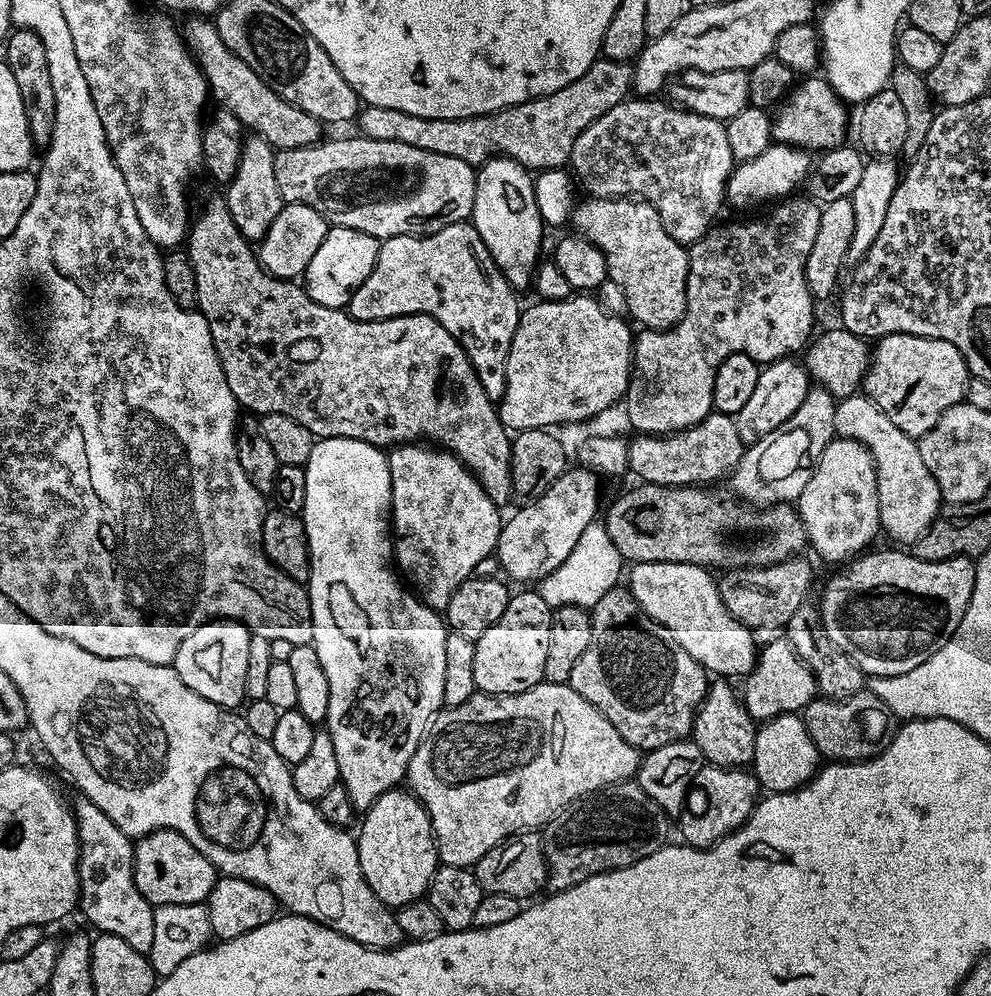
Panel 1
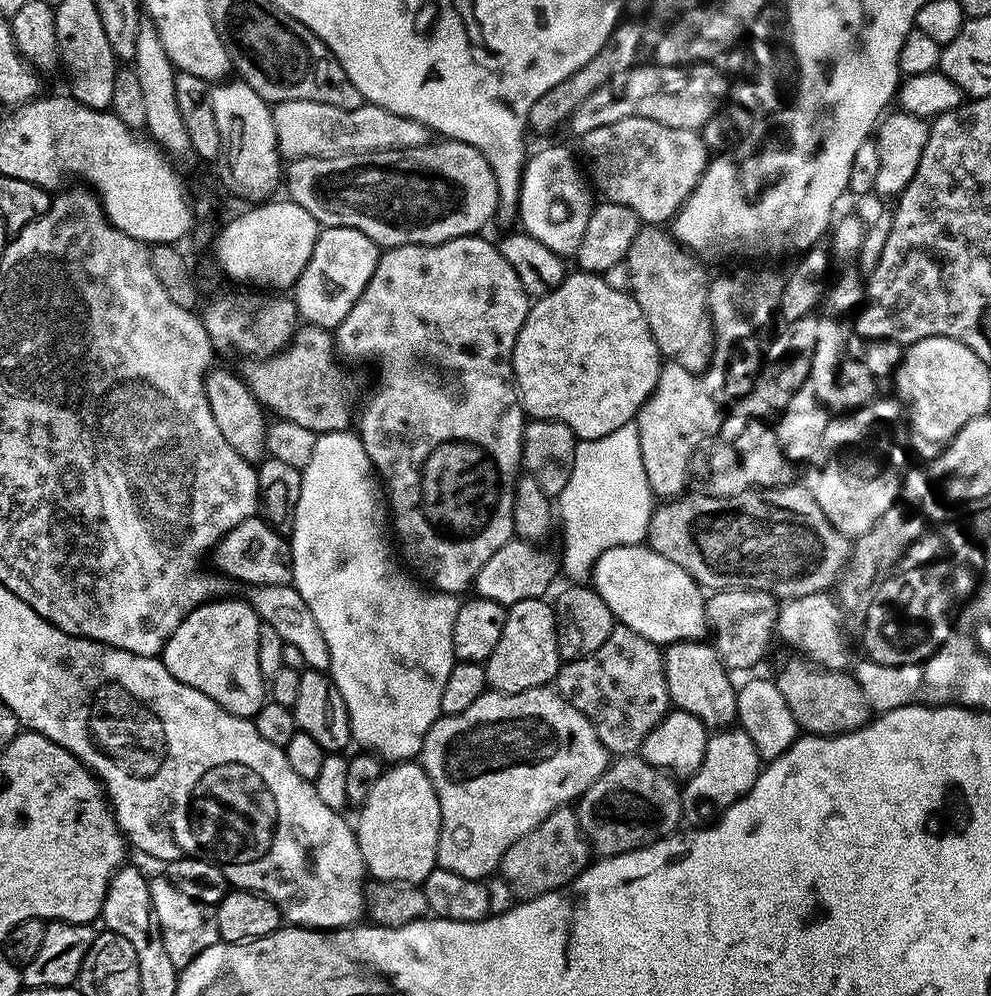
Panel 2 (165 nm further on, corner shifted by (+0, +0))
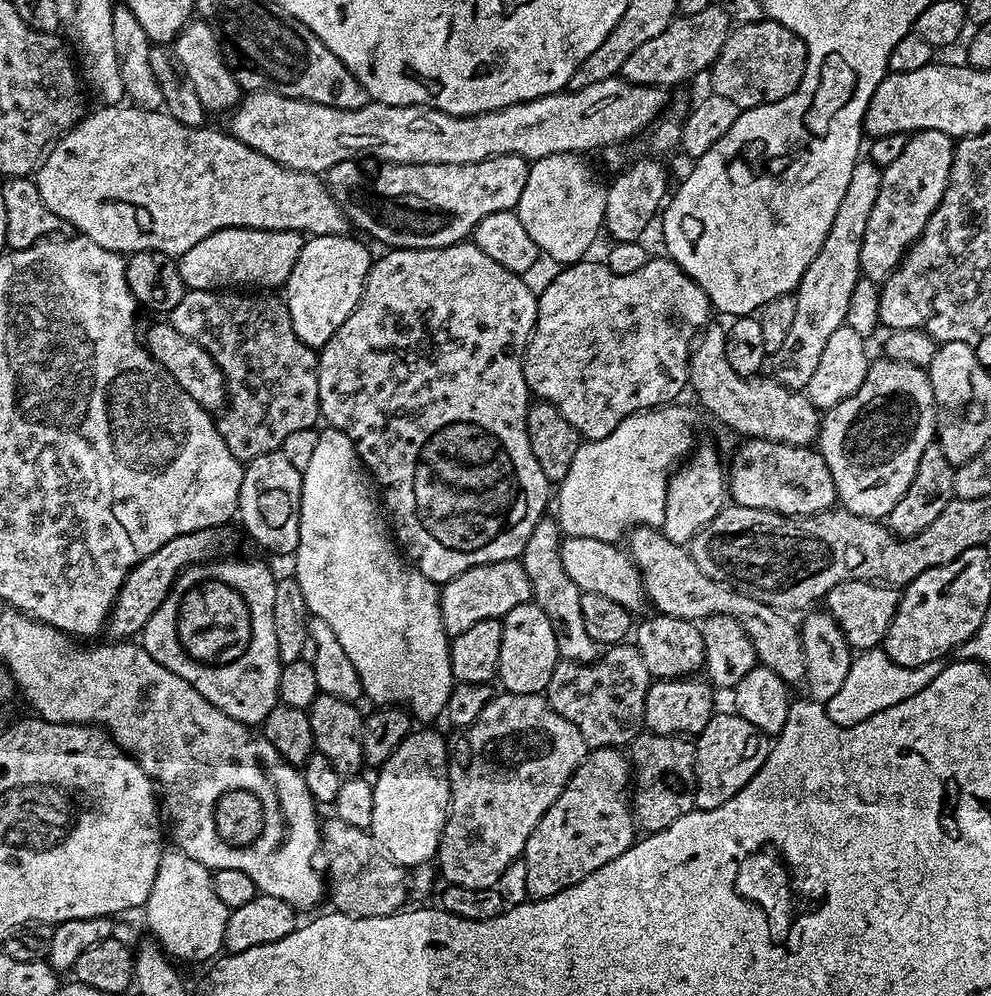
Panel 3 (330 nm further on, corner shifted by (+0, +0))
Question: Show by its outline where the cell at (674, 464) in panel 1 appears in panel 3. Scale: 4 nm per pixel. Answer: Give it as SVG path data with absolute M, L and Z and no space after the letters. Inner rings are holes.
M751 438L745 439L741 444L744 445L732 456L732 469L730 466L726 472L726 487L730 493L730 500L733 505L741 504L747 508L770 510L771 512L777 512L783 516L813 516L819 512L829 511L829 509L837 503L834 478L830 478L830 466L826 466L822 454L815 447L805 446L803 444L775 444L772 440L754 440Z

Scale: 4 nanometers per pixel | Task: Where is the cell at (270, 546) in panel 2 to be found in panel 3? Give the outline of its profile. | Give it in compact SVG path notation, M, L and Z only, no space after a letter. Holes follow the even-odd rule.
M227 527L207 528L206 530L194 530L190 534L178 534L178 538L170 538L166 546L158 546L154 554L142 558L138 566L126 574L122 586L118 590L118 598L114 602L112 612L108 615L106 632L113 641L124 642L129 638L136 638L143 633L146 622L162 606L166 594L170 594L172 584L188 568L194 564L211 562L221 555L220 552L228 544Z

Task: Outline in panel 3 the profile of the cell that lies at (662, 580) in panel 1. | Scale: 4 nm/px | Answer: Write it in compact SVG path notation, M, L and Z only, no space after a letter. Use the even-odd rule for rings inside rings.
M569 536L560 542L562 567L566 574L570 574L570 578L574 578L581 592L602 594L605 598L618 602L618 606L622 606L627 612L636 614L646 604L642 578L627 551L623 547L616 547L615 543L607 544L598 538Z

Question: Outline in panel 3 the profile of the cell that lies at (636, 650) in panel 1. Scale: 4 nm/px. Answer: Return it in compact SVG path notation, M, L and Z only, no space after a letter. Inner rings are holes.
M621 642L611 645L590 664L561 658L554 666L554 674L550 674L546 699L551 708L566 718L566 722L578 726L578 734L582 734L589 749L623 749L645 731L646 694L653 682L635 643Z

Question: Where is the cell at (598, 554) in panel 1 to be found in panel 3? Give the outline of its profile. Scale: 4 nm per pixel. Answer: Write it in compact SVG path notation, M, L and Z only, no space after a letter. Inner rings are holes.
M661 406L647 412L636 412L627 416L610 434L606 434L606 438L581 443L578 454L574 454L570 474L559 481L560 493L554 496L554 516L565 537L598 538L611 544L617 539L615 536L623 537L637 526L660 528L663 525L668 478L693 451L692 427L696 424L696 416L690 409L676 407Z

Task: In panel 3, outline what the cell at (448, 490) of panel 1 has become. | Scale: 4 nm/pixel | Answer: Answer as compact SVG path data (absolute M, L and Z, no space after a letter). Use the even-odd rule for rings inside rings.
M471 242L451 244L445 248L393 248L385 253L381 260L379 257L373 263L368 272L364 292L350 318L346 318L330 342L319 349L316 369L320 414L325 421L328 419L327 423L331 427L342 430L342 434L354 442L354 450L360 455L361 465L370 473L378 488L380 483L382 504L403 555L423 576L438 586L443 586L447 580L452 580L474 566L519 560L526 550L526 542L530 539L534 526L545 519L544 507L547 504L549 507L550 504L550 481L546 474L542 474L542 466L538 466L534 450L530 450L526 426L530 393L524 377L524 352L528 348L528 339L536 328L538 296L535 291L532 293L532 288L524 281L527 279L523 275L506 270L506 266L498 266L494 258L482 254L482 250L478 250L478 246Z

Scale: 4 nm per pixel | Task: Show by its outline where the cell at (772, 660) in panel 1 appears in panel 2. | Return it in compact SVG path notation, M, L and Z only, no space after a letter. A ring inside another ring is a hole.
M831 591L806 594L802 598L783 601L776 613L775 635L784 644L793 648L793 653L807 658L814 664L831 672L845 671L853 663L848 640L844 637L840 605ZM841 624L841 625L840 625ZM852 660L852 661L851 661Z

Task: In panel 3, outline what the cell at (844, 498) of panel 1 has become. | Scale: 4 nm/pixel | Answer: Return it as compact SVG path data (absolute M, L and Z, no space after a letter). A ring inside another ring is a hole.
M879 359L869 363L862 386L858 386L850 398L838 402L838 406L823 413L818 437L818 450L826 466L830 466L830 478L834 478L837 501L845 512L869 516L871 520L887 518L898 498L906 494L918 470L918 458L922 458L922 450L933 443L936 427L934 390L930 386L927 371L906 362Z

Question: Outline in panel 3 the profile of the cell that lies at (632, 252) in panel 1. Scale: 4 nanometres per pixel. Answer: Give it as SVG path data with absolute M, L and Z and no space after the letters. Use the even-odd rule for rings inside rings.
M709 326L703 329L698 343L691 349L688 357L688 384L696 391L701 406L718 423L725 424L732 432L737 432L740 438L808 446L819 437L821 413L809 402L803 391L782 386L768 374L734 374L730 362L726 362L723 327Z

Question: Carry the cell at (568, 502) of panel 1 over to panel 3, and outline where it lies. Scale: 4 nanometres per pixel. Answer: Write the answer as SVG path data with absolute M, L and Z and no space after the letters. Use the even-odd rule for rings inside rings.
M519 560L474 566L447 580L440 588L440 617L444 623L444 633L451 638L463 634L470 626L486 618L500 620L510 610L514 610L514 606L522 606L531 600L530 578L526 578L526 570Z

